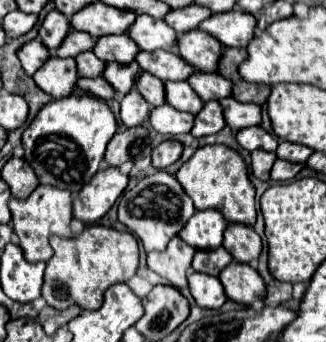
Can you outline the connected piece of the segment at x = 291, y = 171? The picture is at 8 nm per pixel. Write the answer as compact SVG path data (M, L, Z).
M275 160L273 168L271 168L271 180L291 180L299 170L303 168L303 164L297 164L297 162L287 162L287 160Z

